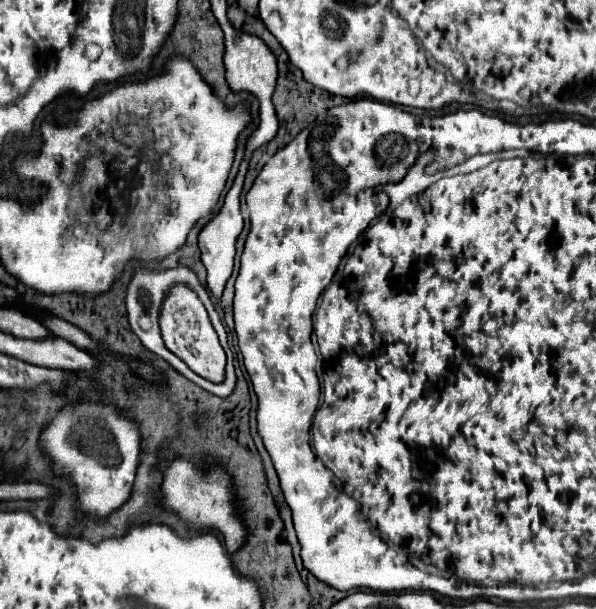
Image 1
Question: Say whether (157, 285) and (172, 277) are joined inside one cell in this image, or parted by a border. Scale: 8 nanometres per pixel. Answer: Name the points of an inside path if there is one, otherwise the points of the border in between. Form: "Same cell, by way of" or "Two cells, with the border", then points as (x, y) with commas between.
Same cell, by way of (164, 282)

